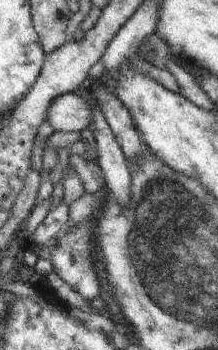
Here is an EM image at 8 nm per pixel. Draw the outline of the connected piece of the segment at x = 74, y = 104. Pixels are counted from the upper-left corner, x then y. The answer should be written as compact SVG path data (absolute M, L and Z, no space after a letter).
M69 92L49 104L46 121L54 131L90 129L90 107L75 92Z

